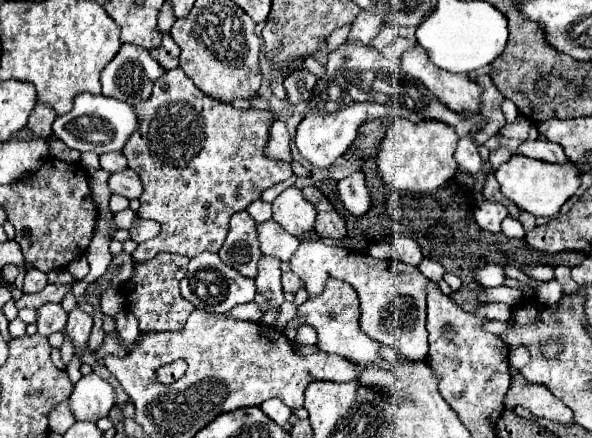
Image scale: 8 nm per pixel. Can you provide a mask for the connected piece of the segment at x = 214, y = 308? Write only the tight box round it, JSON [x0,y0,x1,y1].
[180,252,256,314]

